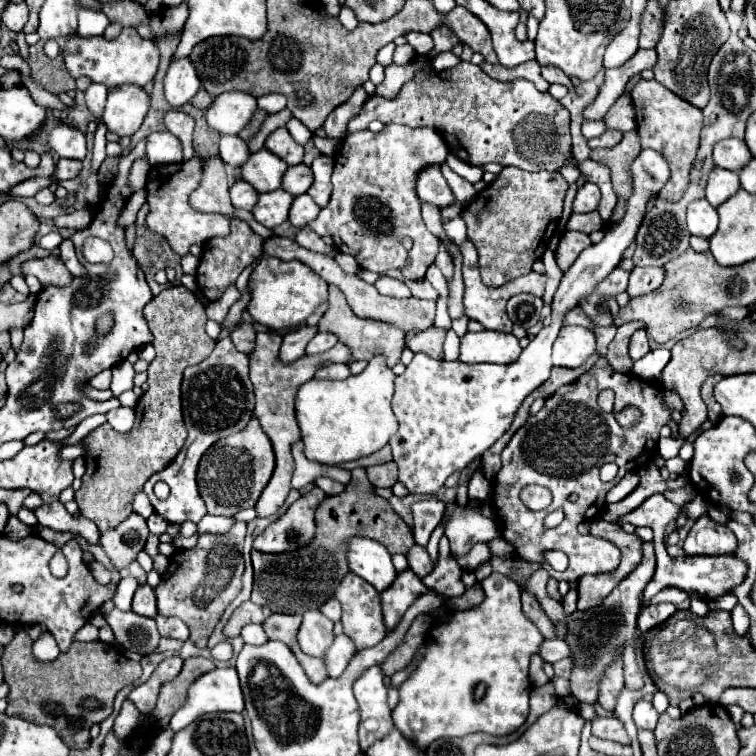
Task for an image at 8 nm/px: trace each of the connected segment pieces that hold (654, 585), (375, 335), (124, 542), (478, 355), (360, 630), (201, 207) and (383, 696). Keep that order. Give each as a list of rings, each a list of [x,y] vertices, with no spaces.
[[[653,532],[653,544],[655,544],[655,554],[657,554],[657,570],[653,580],[645,586],[643,598],[651,600],[661,588],[665,586],[675,586],[683,588],[687,592],[699,592],[703,600],[713,600],[725,592],[729,592],[733,586],[741,584],[747,572],[747,564],[739,560],[735,554],[725,554],[725,556],[681,556],[681,558],[671,558],[665,550],[663,544],[663,532]]]
[[[329,286],[329,292],[331,292],[329,308],[323,314],[323,318],[319,320],[319,330],[335,334],[339,338],[339,342],[349,346],[351,354],[353,354],[353,360],[371,360],[377,352],[381,352],[381,354],[387,356],[387,364],[395,366],[401,360],[401,352],[403,352],[403,346],[405,346],[405,332],[401,328],[389,324],[389,322],[355,316],[339,288]]]
[[[131,514],[125,522],[121,522],[117,528],[101,534],[101,546],[111,558],[111,562],[117,568],[127,566],[135,560],[135,556],[143,550],[145,540],[149,536],[147,522],[139,514]]]
[[[467,332],[461,338],[461,362],[477,364],[477,362],[491,362],[491,364],[511,364],[519,358],[521,346],[519,338],[505,332]]]
[[[349,572],[345,576],[345,580],[341,580],[341,584],[337,586],[335,598],[341,602],[341,608],[343,608],[343,616],[341,616],[343,630],[355,642],[357,650],[377,646],[387,636],[387,628],[385,628],[383,612],[381,612],[381,596],[369,582],[365,582],[357,574]]]
[[[219,158],[203,160],[203,182],[191,192],[189,204],[197,212],[217,212],[227,218],[233,216],[233,204],[229,200],[229,184],[223,162]]]
[[[379,666],[369,668],[355,684],[355,698],[361,708],[359,746],[365,752],[373,742],[387,736],[395,726],[391,720],[391,708],[387,704],[387,686],[383,684],[383,670]]]

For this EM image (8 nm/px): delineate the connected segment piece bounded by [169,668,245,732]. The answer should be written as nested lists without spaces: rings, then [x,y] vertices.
[[[215,668],[213,672],[195,680],[189,688],[185,706],[181,706],[169,726],[173,732],[189,726],[195,718],[207,712],[243,712],[243,694],[235,668]]]

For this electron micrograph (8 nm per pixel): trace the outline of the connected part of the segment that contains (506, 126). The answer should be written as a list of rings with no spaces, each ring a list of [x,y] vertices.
[[[459,62],[459,66],[451,70],[437,72],[433,80],[427,80],[425,84],[408,82],[391,100],[370,96],[363,104],[363,110],[349,120],[347,132],[367,130],[373,120],[413,128],[431,126],[445,136],[455,136],[445,138],[449,152],[473,166],[497,162],[501,166],[517,166],[529,172],[559,172],[565,162],[573,158],[569,110],[561,106],[559,100],[551,94],[539,92],[529,80],[497,82],[471,62]]]

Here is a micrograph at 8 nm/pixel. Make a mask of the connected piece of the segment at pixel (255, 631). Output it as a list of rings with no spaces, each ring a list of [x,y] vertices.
[[[247,624],[241,630],[241,636],[243,636],[245,644],[265,644],[267,642],[267,634],[261,624]]]

